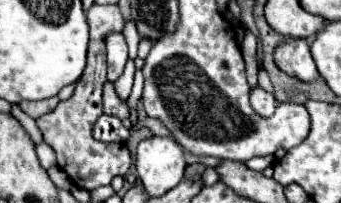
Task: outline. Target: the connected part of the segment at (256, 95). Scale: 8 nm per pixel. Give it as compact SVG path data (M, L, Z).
M260 86L250 90L250 104L260 116L272 116L274 108L276 108L274 96L270 92L266 92L264 88L260 88Z

